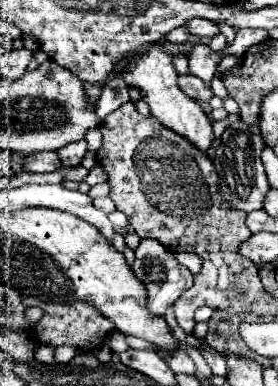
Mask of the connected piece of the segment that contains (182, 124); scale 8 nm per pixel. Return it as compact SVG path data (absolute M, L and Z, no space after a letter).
M152 43L150 49L146 49L142 55L136 55L134 59L126 61L126 69L120 73L120 77L128 87L134 87L142 93L142 99L148 103L152 111L152 117L156 117L164 127L190 139L198 149L208 151L214 139L212 123L204 113L204 109L198 105L198 101L186 97L186 93L178 89L178 71L174 69L172 59L174 55L164 51L162 43Z

